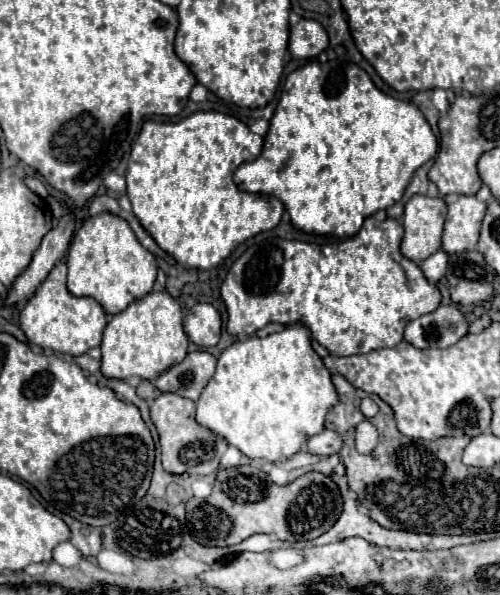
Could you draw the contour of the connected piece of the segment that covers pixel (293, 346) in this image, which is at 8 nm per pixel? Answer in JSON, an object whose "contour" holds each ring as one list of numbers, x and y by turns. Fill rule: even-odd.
{"contour":[[294,324,266,338,250,336,226,348,218,358,216,374,196,402,196,422,220,434,230,444,220,468,242,464,262,468,262,462,250,458,266,458,270,462,288,460,304,448,310,436,324,430,324,418,336,402,338,394,330,372,310,346,308,328]]}

